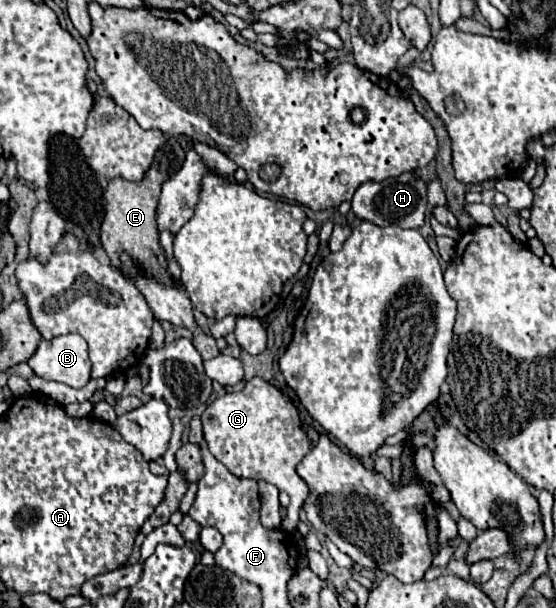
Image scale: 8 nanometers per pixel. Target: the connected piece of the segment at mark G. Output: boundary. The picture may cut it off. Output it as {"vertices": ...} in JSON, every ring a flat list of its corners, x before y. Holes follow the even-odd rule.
{"vertices":[[252,377,250,381,246,381,242,391,226,393,214,399,202,413,202,425,210,453,220,463,224,463,230,473,244,479,268,481,290,495,290,507,281,522,281,529,288,533,296,530,299,509,308,497,308,487,298,477,296,465,310,451,310,445,306,433,302,431,298,409,294,407,290,397,264,379],[262,427,274,427,274,431,262,437]]}

